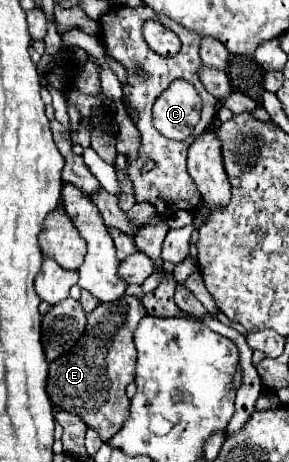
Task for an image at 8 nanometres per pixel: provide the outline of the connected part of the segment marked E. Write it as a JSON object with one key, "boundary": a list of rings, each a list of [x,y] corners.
{"boundary":[[[130,294],[118,300],[118,304],[100,304],[96,310],[86,314],[86,330],[78,344],[48,366],[46,392],[52,406],[80,416],[86,426],[98,432],[102,442],[110,440],[110,436],[122,428],[130,412],[126,386],[134,380],[136,364],[132,334],[144,314],[146,310],[140,300]]]}

